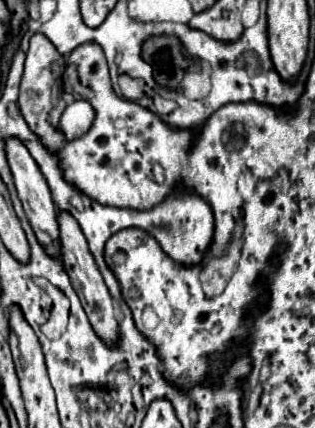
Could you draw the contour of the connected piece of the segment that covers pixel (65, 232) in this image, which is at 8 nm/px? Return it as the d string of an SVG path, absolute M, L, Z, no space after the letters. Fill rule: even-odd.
M65 210L57 212L57 224L59 224L59 240L61 240L61 256L65 270L71 278L71 284L75 286L75 292L79 294L79 300L83 302L83 308L91 320L91 326L95 326L95 332L105 340L105 342L115 342L117 338L117 320L113 314L113 298L103 282L103 276L95 264L95 258L87 246L87 240L81 232L79 222Z

